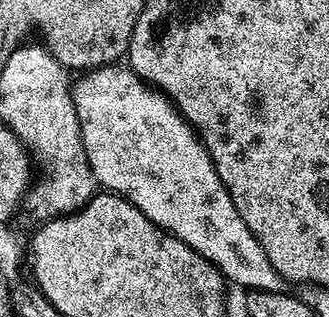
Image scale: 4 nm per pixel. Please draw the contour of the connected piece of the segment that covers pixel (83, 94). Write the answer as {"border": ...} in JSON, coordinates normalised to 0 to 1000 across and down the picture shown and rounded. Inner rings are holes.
{"border":[[[313,211],[271,221],[222,259],[225,334],[243,375],[243,426],[289,574],[313,599],[386,621],[462,703],[535,754],[571,767],[620,817],[660,836],[690,890],[739,899],[739,915],[790,924],[872,921],[875,893],[815,830],[802,779],[729,691],[669,552],[650,536],[638,483],[574,382],[541,353],[502,293],[459,274],[392,211]]]}

